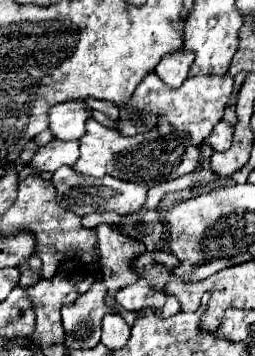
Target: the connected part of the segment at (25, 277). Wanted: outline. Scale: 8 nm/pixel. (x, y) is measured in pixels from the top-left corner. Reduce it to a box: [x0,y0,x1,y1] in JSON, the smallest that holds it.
[17,256,41,288]

